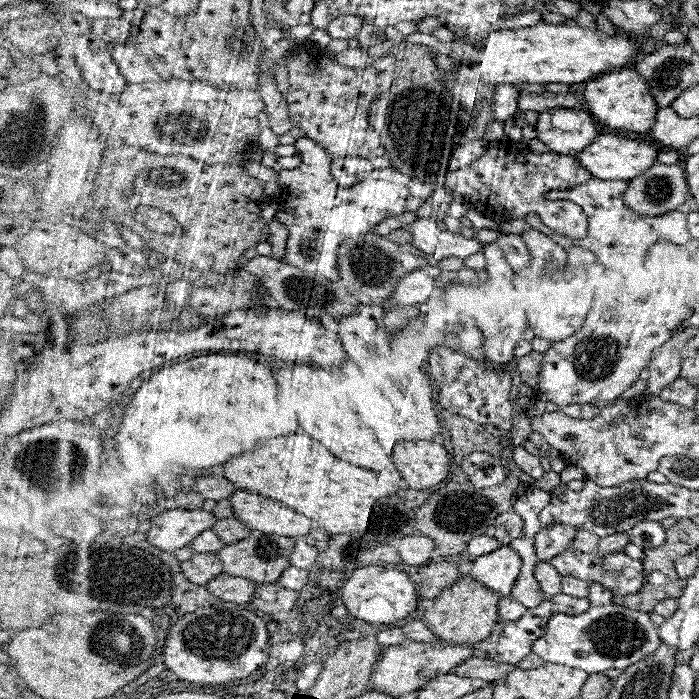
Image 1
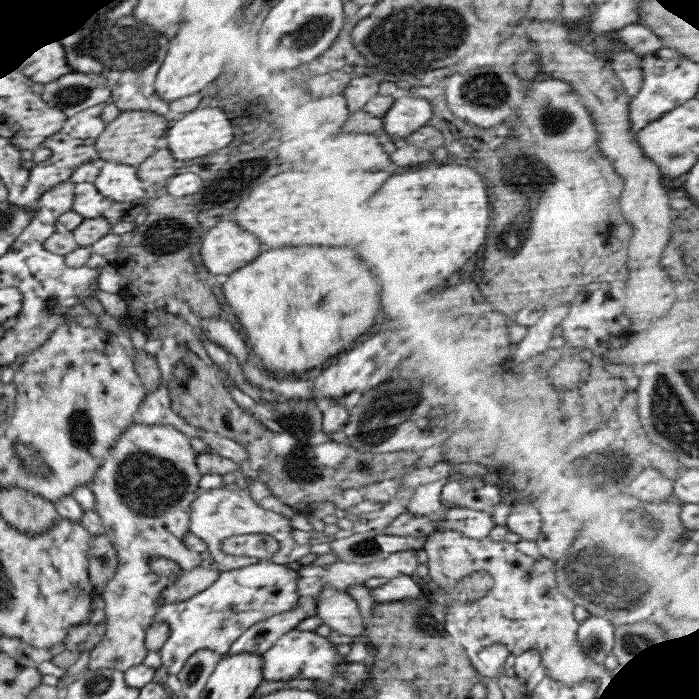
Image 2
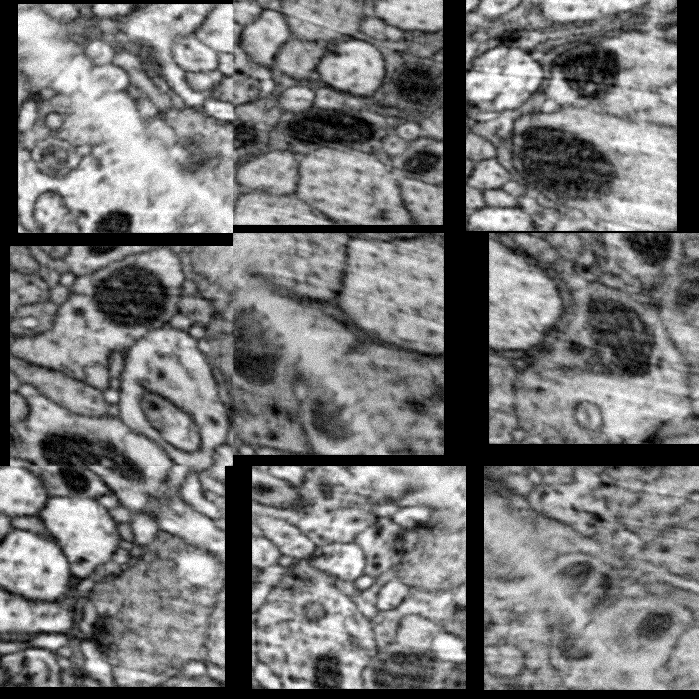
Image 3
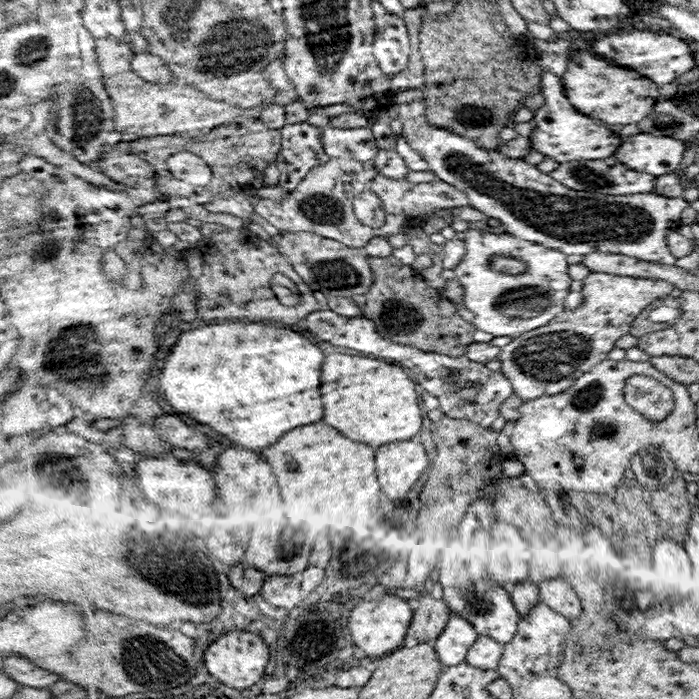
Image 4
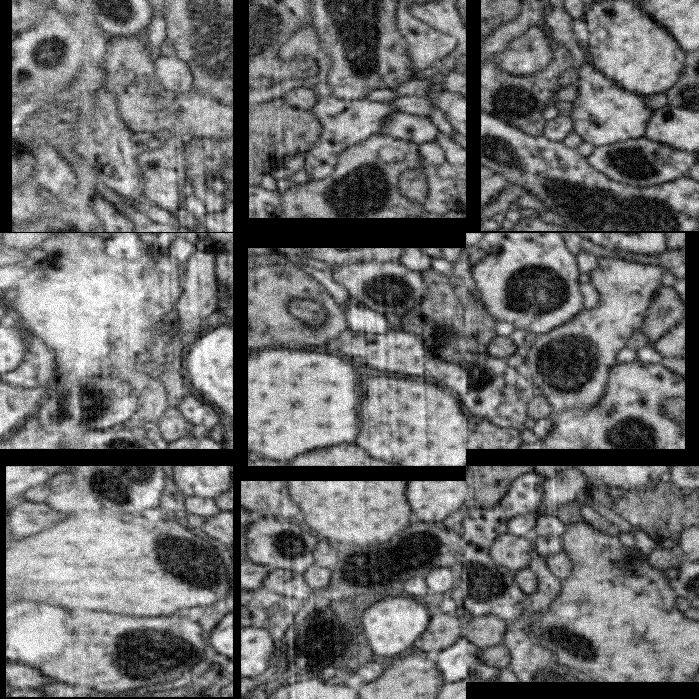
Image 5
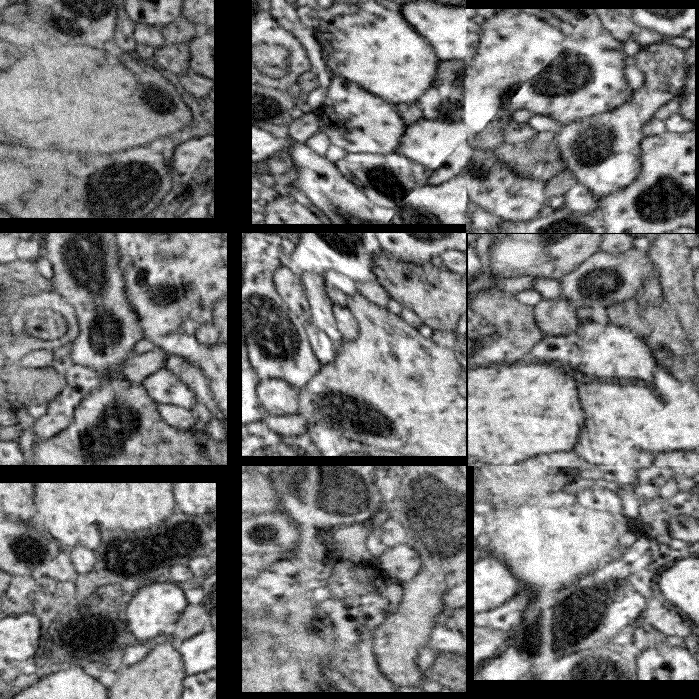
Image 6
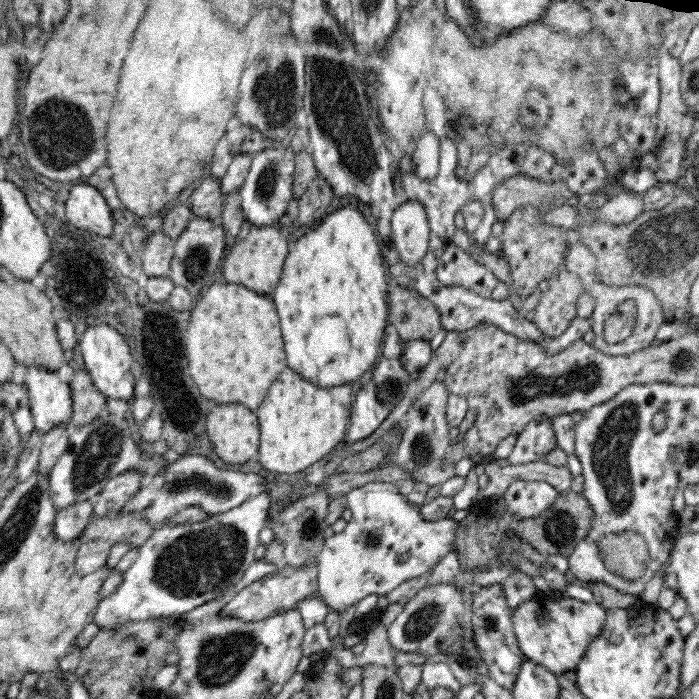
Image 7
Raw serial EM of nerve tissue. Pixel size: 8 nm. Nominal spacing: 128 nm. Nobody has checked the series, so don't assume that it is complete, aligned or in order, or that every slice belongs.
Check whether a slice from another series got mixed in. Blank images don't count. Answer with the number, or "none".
none

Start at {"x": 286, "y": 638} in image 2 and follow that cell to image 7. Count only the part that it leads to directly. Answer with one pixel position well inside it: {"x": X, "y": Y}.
{"x": 550, "y": 633}

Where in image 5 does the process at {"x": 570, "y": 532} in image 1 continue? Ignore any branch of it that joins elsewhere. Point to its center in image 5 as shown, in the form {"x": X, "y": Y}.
{"x": 511, "y": 552}

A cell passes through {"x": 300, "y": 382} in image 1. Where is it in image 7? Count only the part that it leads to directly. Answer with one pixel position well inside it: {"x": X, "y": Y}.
{"x": 299, "y": 425}

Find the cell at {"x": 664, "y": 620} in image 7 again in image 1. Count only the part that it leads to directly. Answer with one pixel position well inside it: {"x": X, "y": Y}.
{"x": 621, "y": 100}

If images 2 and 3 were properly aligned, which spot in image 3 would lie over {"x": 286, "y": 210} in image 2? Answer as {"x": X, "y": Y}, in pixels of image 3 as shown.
{"x": 346, "y": 184}

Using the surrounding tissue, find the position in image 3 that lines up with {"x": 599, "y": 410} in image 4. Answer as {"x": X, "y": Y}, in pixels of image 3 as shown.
{"x": 99, "y": 214}

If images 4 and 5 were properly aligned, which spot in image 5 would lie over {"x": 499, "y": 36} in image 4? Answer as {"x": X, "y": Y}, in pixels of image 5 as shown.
{"x": 533, "y": 19}

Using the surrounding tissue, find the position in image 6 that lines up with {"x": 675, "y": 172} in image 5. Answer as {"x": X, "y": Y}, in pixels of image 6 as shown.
{"x": 445, "y": 170}

